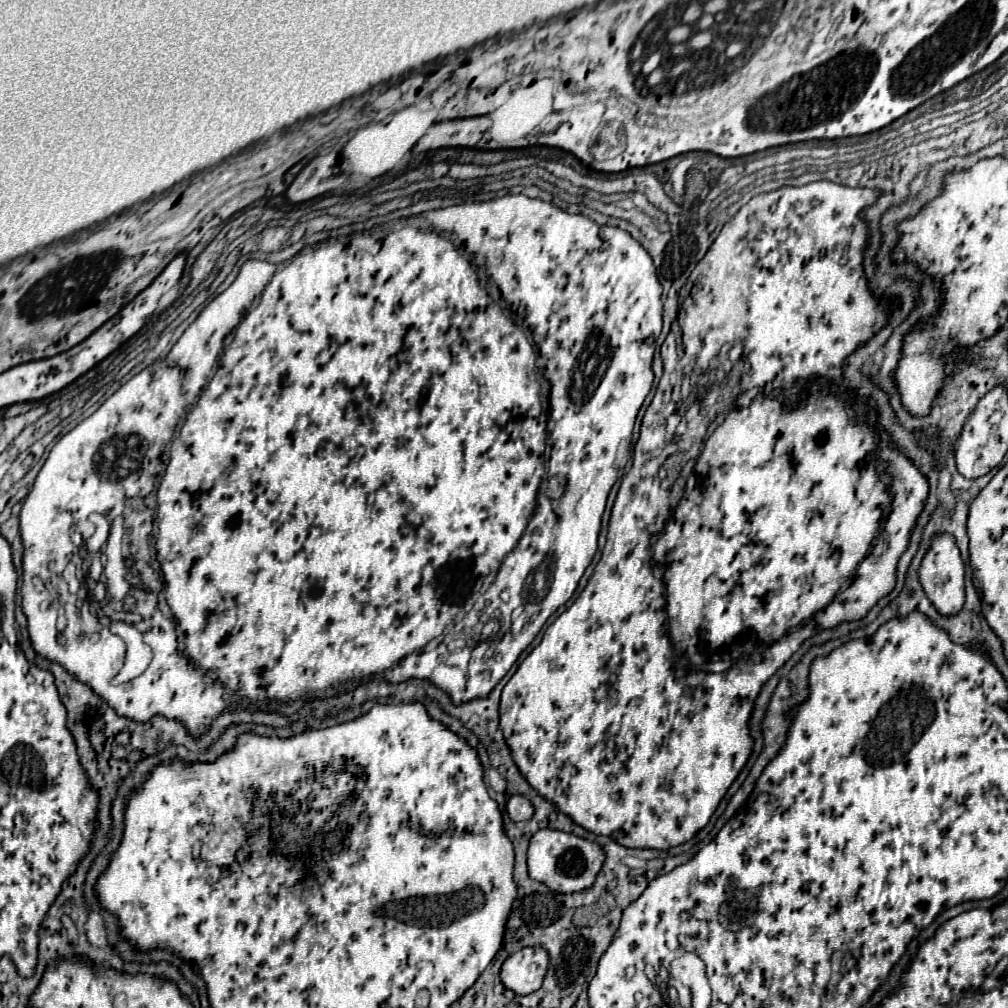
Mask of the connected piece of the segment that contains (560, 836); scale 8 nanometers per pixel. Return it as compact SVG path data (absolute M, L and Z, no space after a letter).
M540 829L530 839L528 873L534 881L544 883L548 889L556 893L574 893L592 887L596 873L602 869L602 863L604 863L604 851L600 849L600 845L576 837L572 833Z

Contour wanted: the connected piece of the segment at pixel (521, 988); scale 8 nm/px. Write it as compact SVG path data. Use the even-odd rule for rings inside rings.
M524 947L506 957L500 967L500 981L516 995L528 995L540 989L548 969L548 953L542 947Z

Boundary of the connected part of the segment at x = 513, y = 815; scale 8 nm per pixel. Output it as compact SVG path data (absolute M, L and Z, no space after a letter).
M512 795L508 797L506 801L506 813L508 817L514 821L514 823L524 823L532 817L534 813L534 807L532 803L526 799L526 797L520 797L520 795Z

